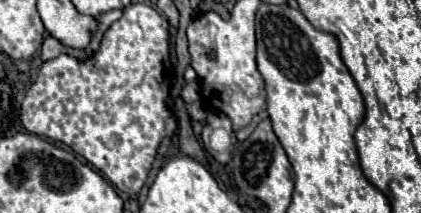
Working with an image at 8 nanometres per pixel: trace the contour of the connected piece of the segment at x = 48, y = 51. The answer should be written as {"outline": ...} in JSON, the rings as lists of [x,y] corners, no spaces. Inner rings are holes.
{"outline":[[[45,35],[43,39],[43,45],[41,45],[41,59],[47,61],[47,59],[53,59],[61,53],[69,53],[77,59],[85,59],[85,51],[83,49],[73,49],[73,47],[63,47],[63,43],[59,43],[59,39],[55,39],[53,35]]]}

